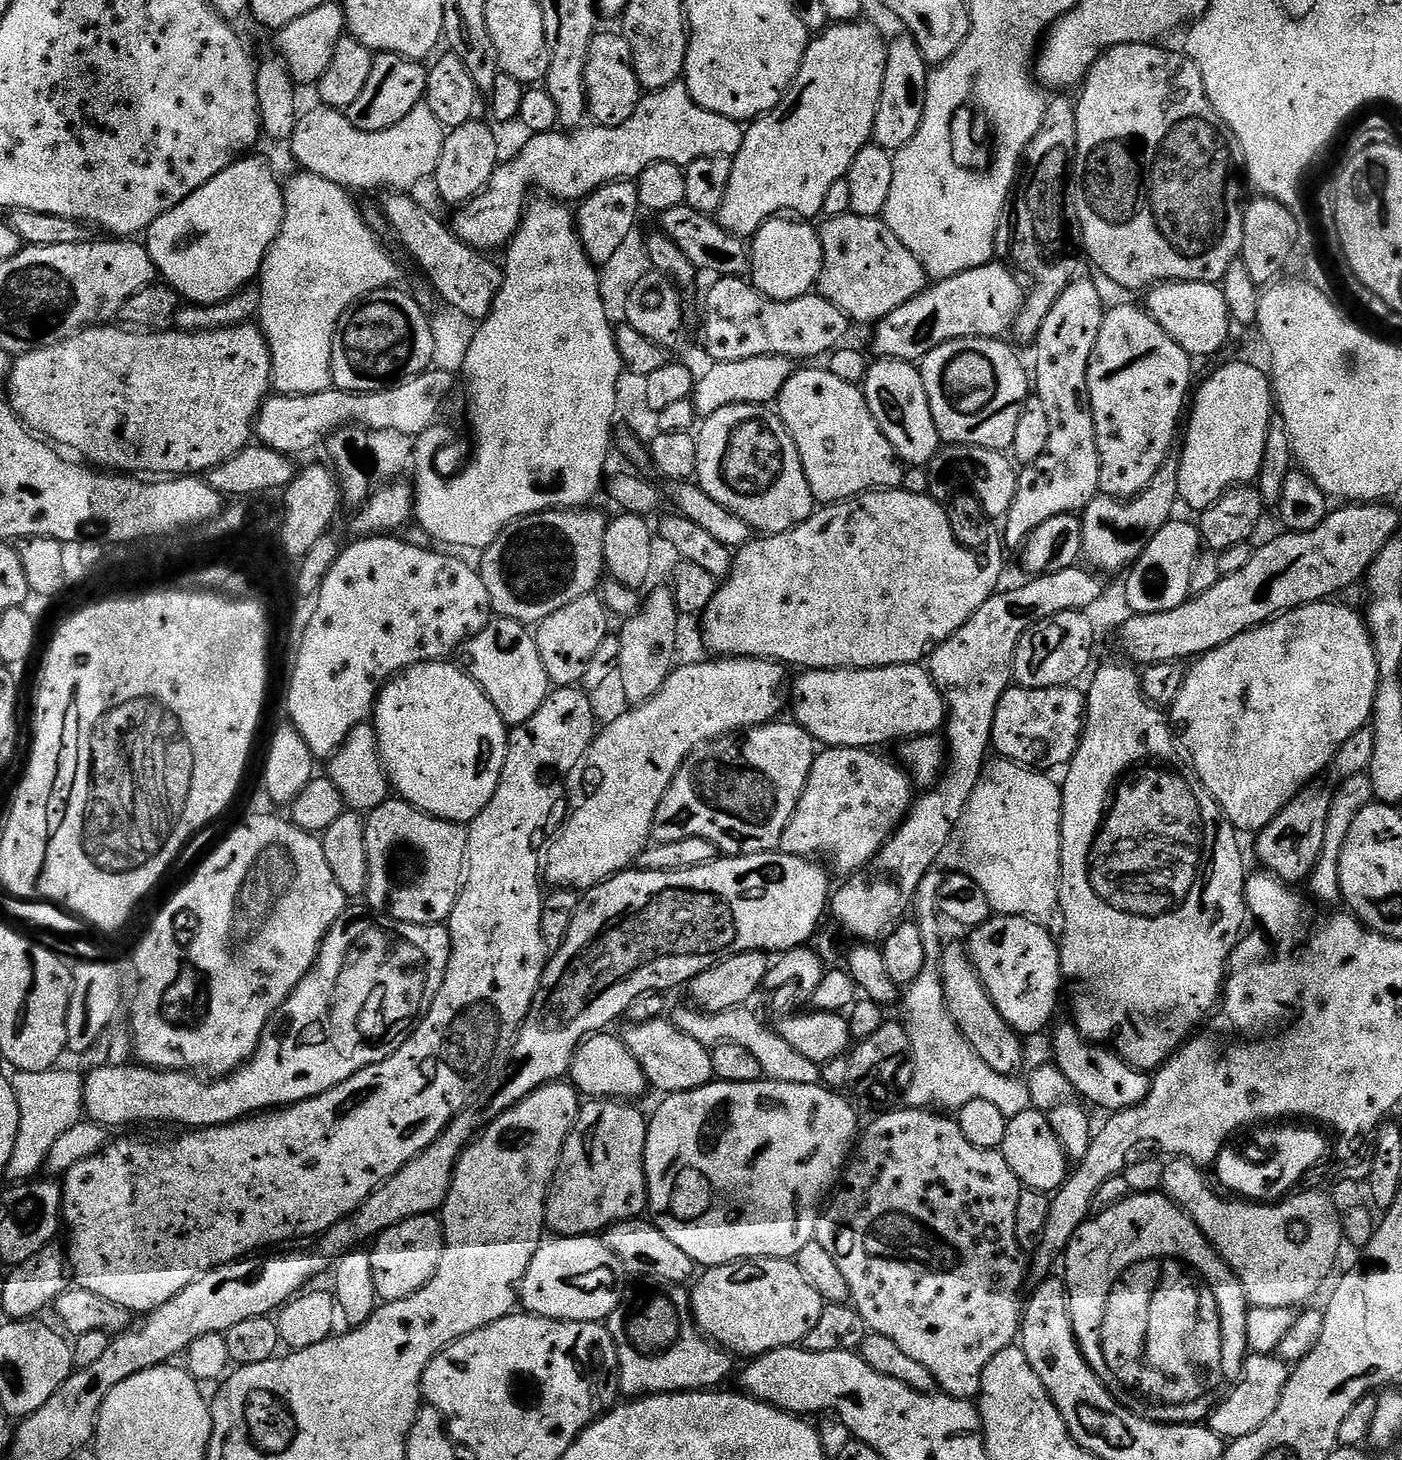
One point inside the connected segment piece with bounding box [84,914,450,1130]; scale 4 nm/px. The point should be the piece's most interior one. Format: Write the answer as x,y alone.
375,977

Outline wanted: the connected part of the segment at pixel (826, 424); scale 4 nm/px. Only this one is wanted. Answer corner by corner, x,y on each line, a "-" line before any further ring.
816,366
801,367
804,368
801,372
800,369
793,371
790,382
782,386
778,420
798,450
806,482
812,487
813,501
817,505
827,506
838,504
841,500
850,500
864,492
899,489
904,482
905,465
897,456
894,446
890,446
886,434
882,434
878,422
874,422
874,414
870,414
870,406
863,391
855,384
842,382
842,378
834,378
834,374
823,367
812,367

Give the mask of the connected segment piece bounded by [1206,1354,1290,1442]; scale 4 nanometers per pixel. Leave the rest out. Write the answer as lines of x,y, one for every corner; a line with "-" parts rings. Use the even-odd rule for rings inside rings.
1249,1355
1245,1359
1239,1380
1212,1409
1206,1421
1207,1428
1218,1434
1225,1442
1237,1440
1246,1434
1254,1434
1254,1430
1258,1430
1262,1422
1266,1422
1266,1418
1270,1418
1274,1410
1278,1410
1278,1402
1286,1390
1289,1375
1289,1365
1285,1364
1279,1356

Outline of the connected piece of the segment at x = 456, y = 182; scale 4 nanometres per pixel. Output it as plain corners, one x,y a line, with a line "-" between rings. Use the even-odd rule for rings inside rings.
479,119
468,120
445,135
442,158
436,167
436,192
448,204
463,206
479,196
498,167
497,143
491,123
479,124

